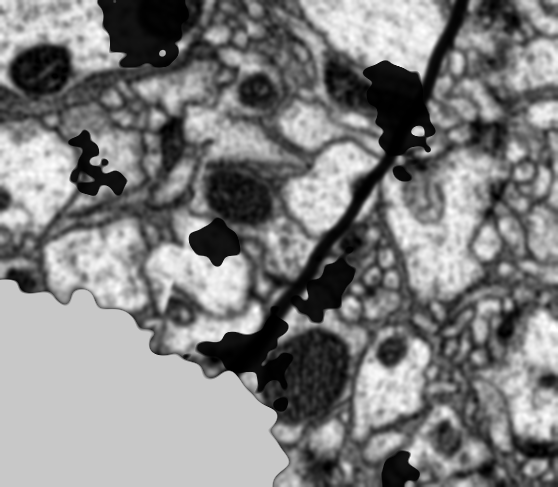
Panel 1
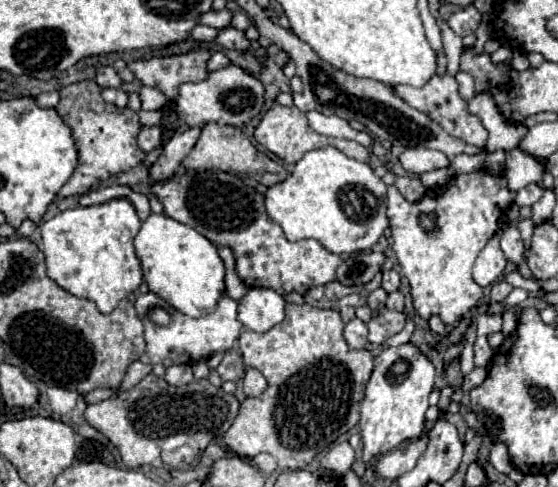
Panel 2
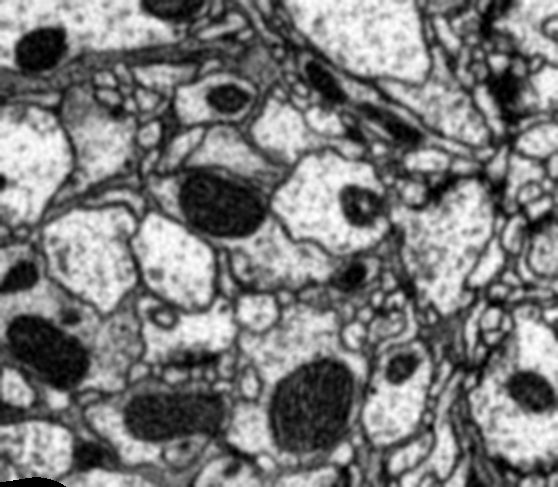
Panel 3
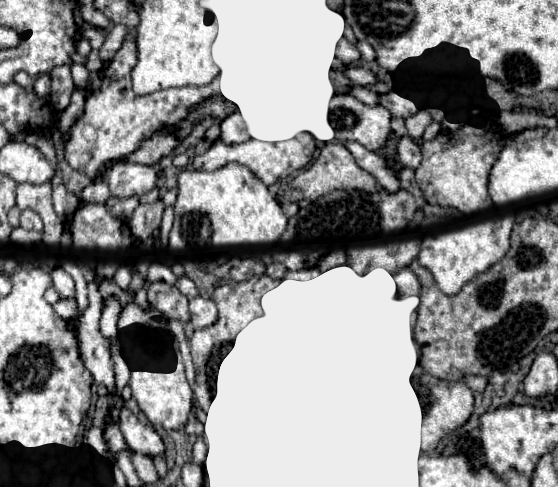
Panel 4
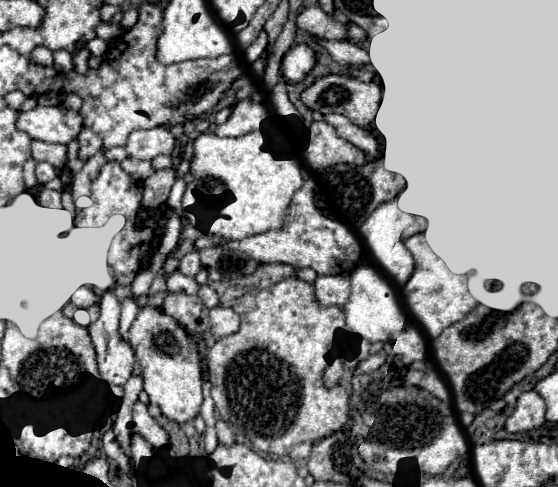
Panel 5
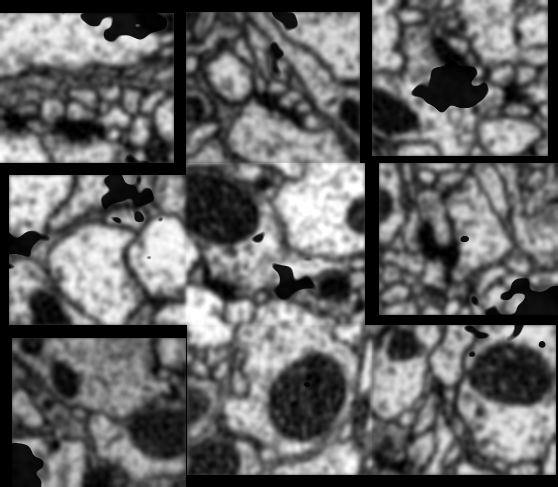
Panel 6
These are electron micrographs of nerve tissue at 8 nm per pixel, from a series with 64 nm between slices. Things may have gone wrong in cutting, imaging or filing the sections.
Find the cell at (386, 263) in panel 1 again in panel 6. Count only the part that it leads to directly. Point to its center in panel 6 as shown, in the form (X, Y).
(393, 274)

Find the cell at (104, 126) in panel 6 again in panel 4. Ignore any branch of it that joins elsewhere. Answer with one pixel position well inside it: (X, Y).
(417, 124)

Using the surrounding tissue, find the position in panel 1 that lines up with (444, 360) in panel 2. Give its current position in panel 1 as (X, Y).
(442, 339)

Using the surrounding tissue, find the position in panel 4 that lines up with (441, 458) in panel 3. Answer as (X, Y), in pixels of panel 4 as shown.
(115, 445)

